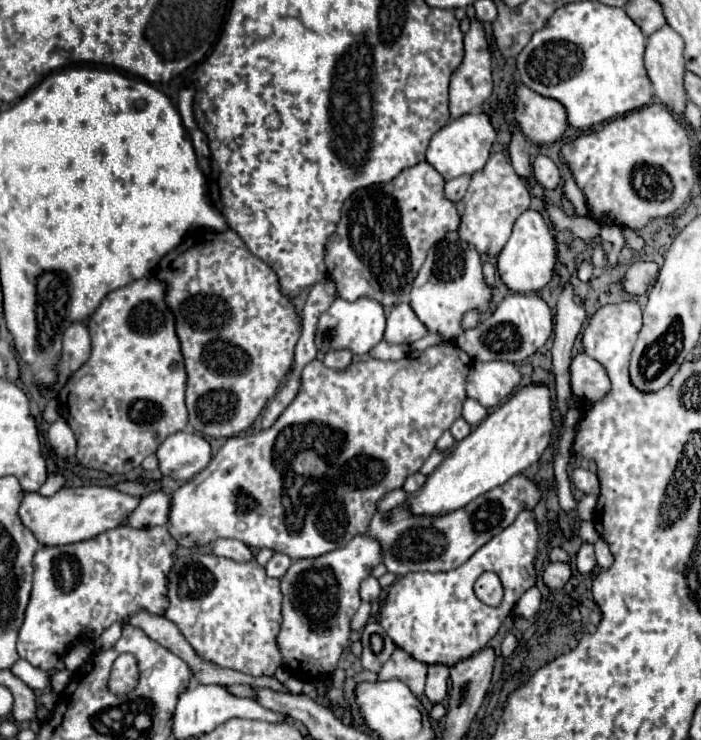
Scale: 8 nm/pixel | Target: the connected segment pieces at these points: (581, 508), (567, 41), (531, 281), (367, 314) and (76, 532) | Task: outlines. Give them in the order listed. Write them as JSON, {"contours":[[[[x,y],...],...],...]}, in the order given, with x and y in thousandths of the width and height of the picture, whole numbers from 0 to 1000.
{"contours":[[[[835,669],[835,673],[823,681],[823,695],[829,703],[843,703],[846,700],[846,689],[852,681],[852,670]]],[[[817,3],[815,8],[800,8],[786,22],[786,30],[760,46],[757,57],[738,76],[738,97],[749,116],[780,132],[797,135],[809,149],[815,170],[835,176],[929,141],[932,119],[917,89],[917,70],[920,46],[889,11],[860,8],[857,3]]],[[[749,284],[729,314],[729,322],[718,332],[712,351],[709,351],[709,365],[715,370],[715,378],[729,395],[769,395],[783,384],[783,378],[792,370],[792,362],[797,357],[797,338],[795,338],[795,322],[786,314],[783,300],[772,292],[766,284]]],[[[478,403],[469,419],[455,427],[449,446],[449,468],[461,478],[498,470],[504,478],[518,481],[526,478],[546,459],[546,449],[549,449],[549,422],[546,414],[541,414],[541,408],[526,403],[512,403],[506,408]]],[[[90,657],[73,673],[64,673],[56,665],[36,665],[33,678],[27,684],[27,700],[33,711],[50,722],[56,735],[84,738],[127,730],[150,716],[178,708],[181,697],[195,681],[198,681],[195,673],[155,657],[116,657],[116,659]]]]}

